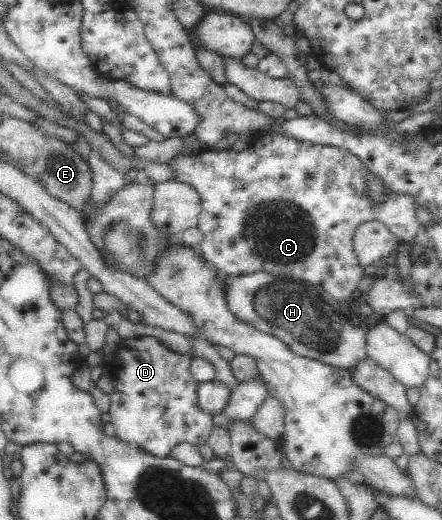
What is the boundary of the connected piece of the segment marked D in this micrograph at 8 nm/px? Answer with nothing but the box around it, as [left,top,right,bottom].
[109,335,213,458]

